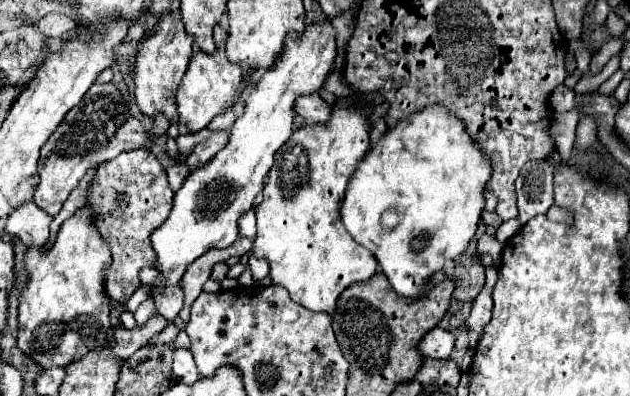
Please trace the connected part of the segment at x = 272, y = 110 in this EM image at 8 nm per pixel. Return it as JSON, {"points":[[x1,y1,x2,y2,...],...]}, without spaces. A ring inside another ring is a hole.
{"points":[[330,18,308,24,302,32,286,36,284,50,270,70,264,72,256,90,244,106,244,114,236,118,230,130,230,142,202,168,194,170,182,188,174,194,174,206,162,226,150,240,156,252,156,270,164,276,158,288,176,286,198,256,212,248,228,248,238,238,238,218,252,208,264,178,274,164,274,154,292,134,294,98,318,92,336,56,336,30]]}

